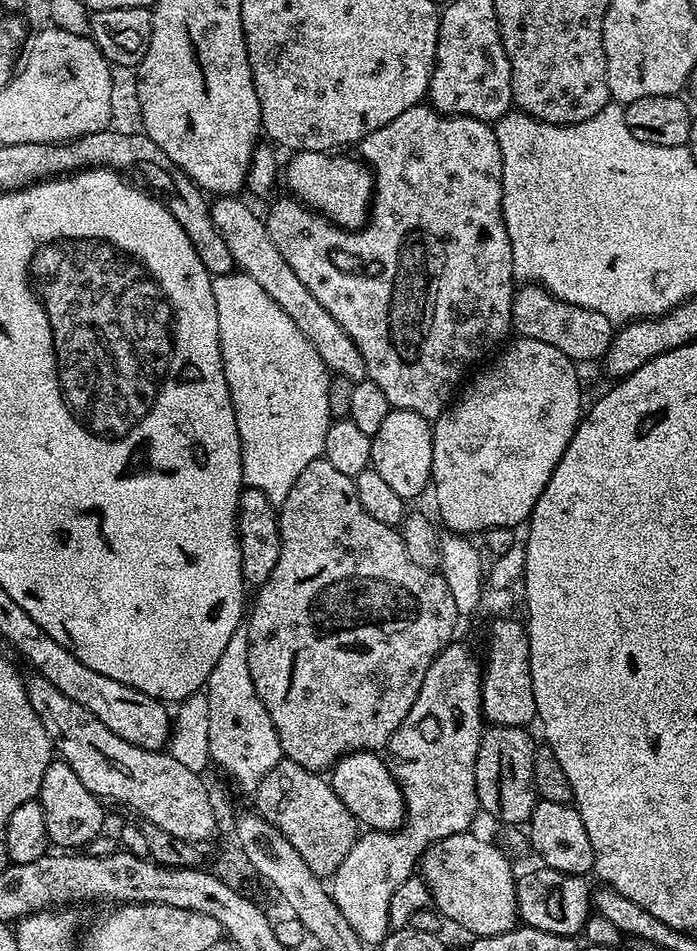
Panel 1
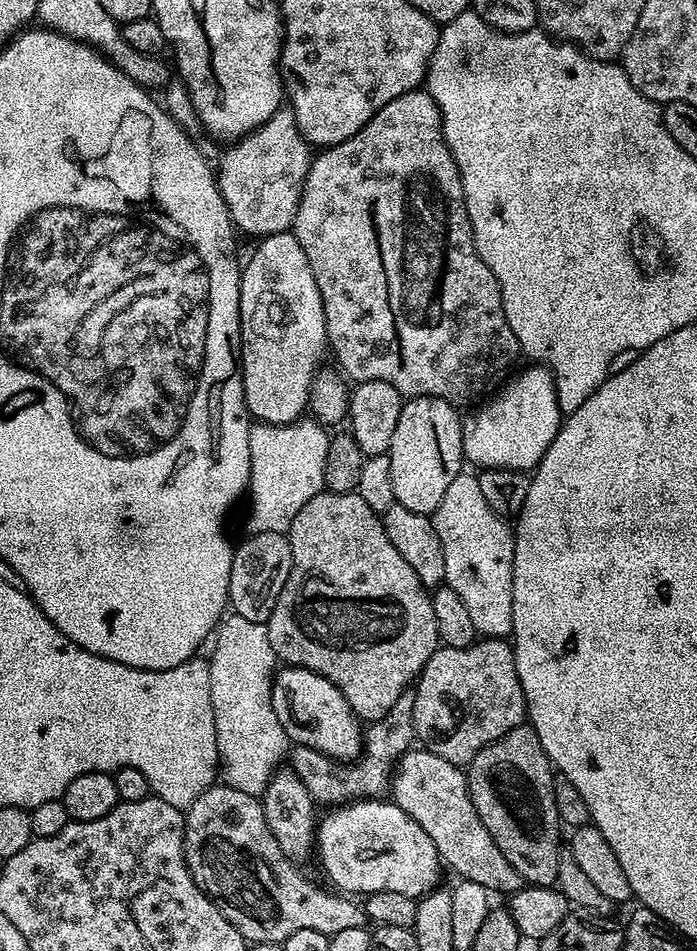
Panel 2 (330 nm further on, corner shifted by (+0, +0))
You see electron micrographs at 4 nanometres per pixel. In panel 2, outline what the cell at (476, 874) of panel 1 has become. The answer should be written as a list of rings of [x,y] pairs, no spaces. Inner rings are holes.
[[[369,798],[349,802],[331,809],[328,817],[319,821],[316,829],[315,855],[320,855],[320,868],[328,875],[333,889],[344,894],[367,894],[394,890],[397,894],[422,897],[441,883],[442,861],[430,834],[410,818],[395,802],[384,798]]]

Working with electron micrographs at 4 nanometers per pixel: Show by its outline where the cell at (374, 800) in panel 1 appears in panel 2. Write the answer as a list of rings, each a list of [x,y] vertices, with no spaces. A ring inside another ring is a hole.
[[[281,667],[272,678],[272,701],[274,714],[278,714],[278,722],[282,722],[282,730],[286,730],[293,745],[310,746],[310,750],[318,750],[337,762],[356,760],[364,751],[365,729],[360,717],[354,714],[350,702],[342,698],[342,690],[322,678],[322,674],[305,668]]]

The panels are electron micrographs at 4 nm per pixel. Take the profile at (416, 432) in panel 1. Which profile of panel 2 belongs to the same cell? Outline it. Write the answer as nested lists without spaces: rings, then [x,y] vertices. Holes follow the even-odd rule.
[[[433,396],[405,399],[398,426],[394,426],[394,442],[390,442],[390,478],[394,482],[397,504],[423,516],[431,516],[446,495],[450,482],[465,467],[462,434],[464,425],[457,405]]]

